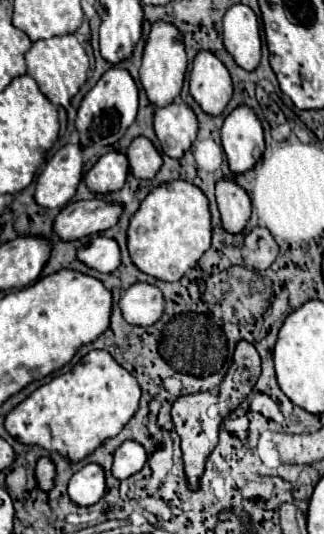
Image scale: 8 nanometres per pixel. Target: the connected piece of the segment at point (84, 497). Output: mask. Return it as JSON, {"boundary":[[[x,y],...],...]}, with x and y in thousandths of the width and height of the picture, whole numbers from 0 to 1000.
{"boundary":[[[275,867],[213,897],[213,931],[244,949],[281,949],[324,927],[324,886],[306,871]]]}

